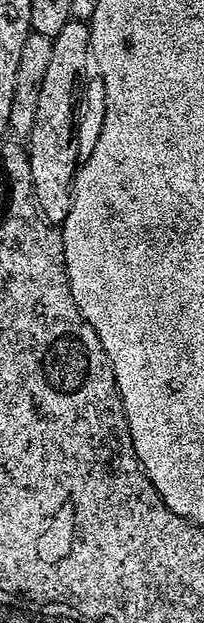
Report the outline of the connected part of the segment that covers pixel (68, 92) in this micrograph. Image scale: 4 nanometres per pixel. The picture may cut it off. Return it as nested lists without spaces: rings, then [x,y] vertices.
[[[69,19],[67,26],[63,26],[63,30],[59,30],[59,34],[53,37],[53,45],[51,46],[51,62],[47,66],[47,74],[43,78],[43,86],[39,86],[39,106],[35,106],[35,126],[31,126],[31,134],[27,138],[27,147],[29,149],[29,161],[31,162],[31,178],[35,186],[35,194],[37,195],[37,206],[41,210],[41,215],[54,226],[64,224],[67,214],[71,210],[71,202],[73,201],[73,177],[77,175],[79,167],[79,155],[77,156],[77,144],[73,139],[77,136],[77,96],[76,92],[81,88],[81,79],[85,76],[85,71],[91,68],[91,53],[89,51],[89,26],[86,21]]]

